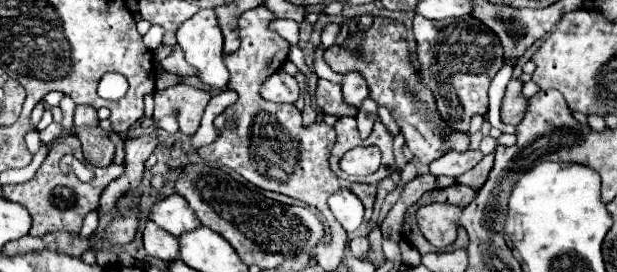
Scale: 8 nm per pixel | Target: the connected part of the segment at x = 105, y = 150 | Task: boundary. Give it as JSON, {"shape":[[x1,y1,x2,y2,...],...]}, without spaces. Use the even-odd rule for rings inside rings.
{"shape":[[77,105,74,112,75,136,82,145,85,161,95,167,113,163,115,147,109,143,108,134,97,125,97,111,93,107]]}

